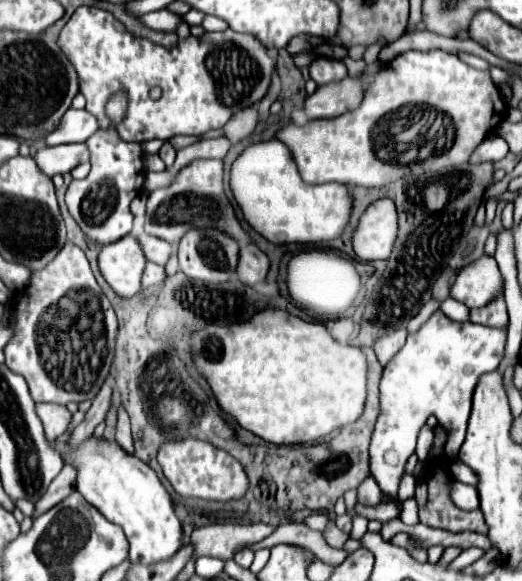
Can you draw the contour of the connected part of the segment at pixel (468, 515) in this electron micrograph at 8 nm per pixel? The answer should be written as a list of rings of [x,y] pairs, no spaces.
[[[440,454],[440,456],[428,456],[426,460],[426,474],[428,474],[428,502],[424,506],[418,508],[418,518],[422,524],[430,526],[430,528],[442,528],[442,530],[448,530],[448,532],[480,532],[480,534],[486,534],[488,532],[488,526],[480,509],[466,511],[460,510],[454,506],[452,498],[450,498],[450,486],[454,482],[452,474],[448,474],[448,466],[450,466],[450,458],[446,454]]]

